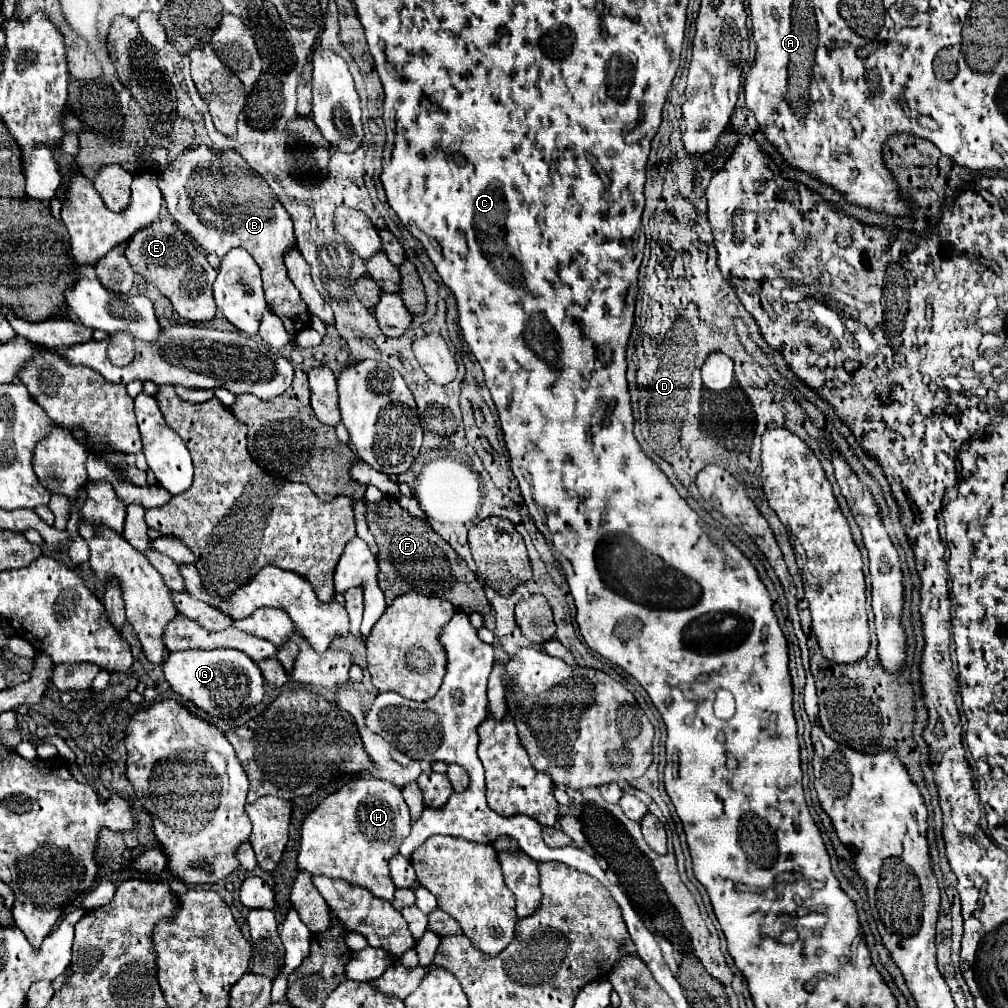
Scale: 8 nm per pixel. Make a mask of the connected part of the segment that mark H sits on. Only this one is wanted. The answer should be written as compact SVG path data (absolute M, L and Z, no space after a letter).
M360 775L328 795L306 817L302 825L298 867L312 875L344 879L372 891L378 899L392 901L396 887L390 879L388 863L398 855L400 843L408 835L410 813L400 787L372 775Z

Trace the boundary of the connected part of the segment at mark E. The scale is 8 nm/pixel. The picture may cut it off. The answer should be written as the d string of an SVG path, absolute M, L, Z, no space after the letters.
M160 219L138 231L128 243L126 253L132 269L146 281L154 283L172 301L172 307L180 317L188 321L210 321L216 315L212 283L218 271L206 261L202 253L198 253L198 257L188 257L186 253L190 245L192 243L186 239L186 235L170 219Z

